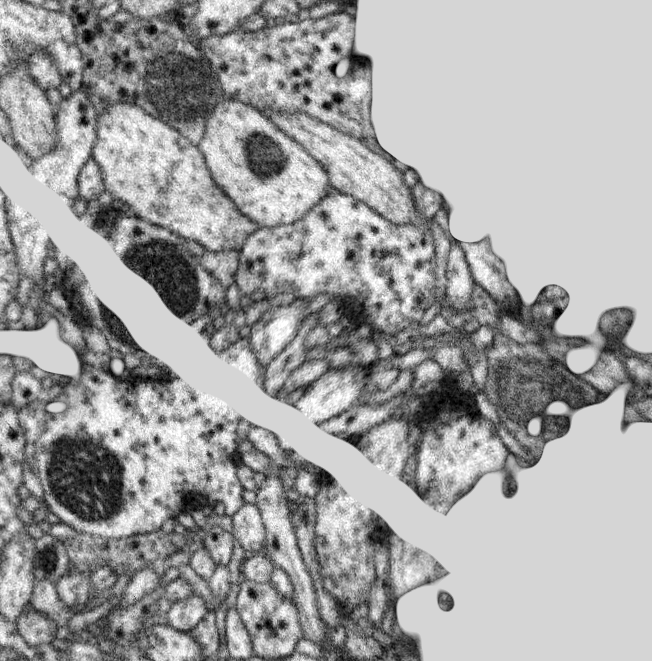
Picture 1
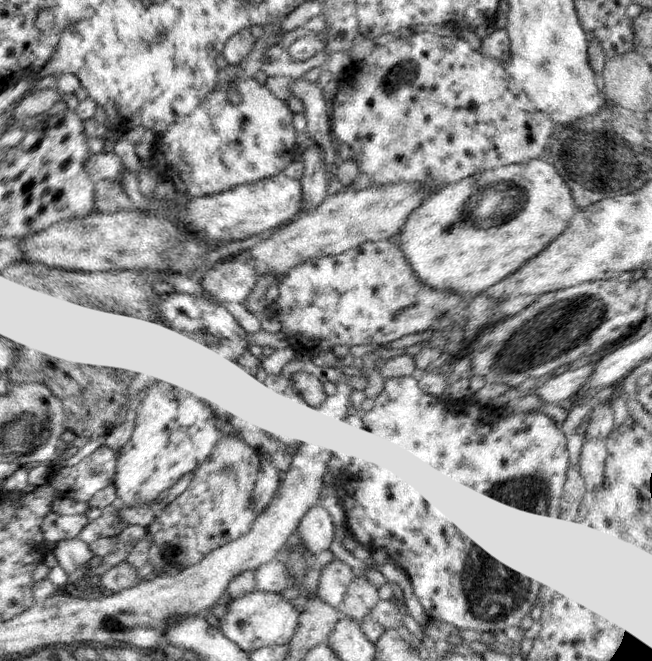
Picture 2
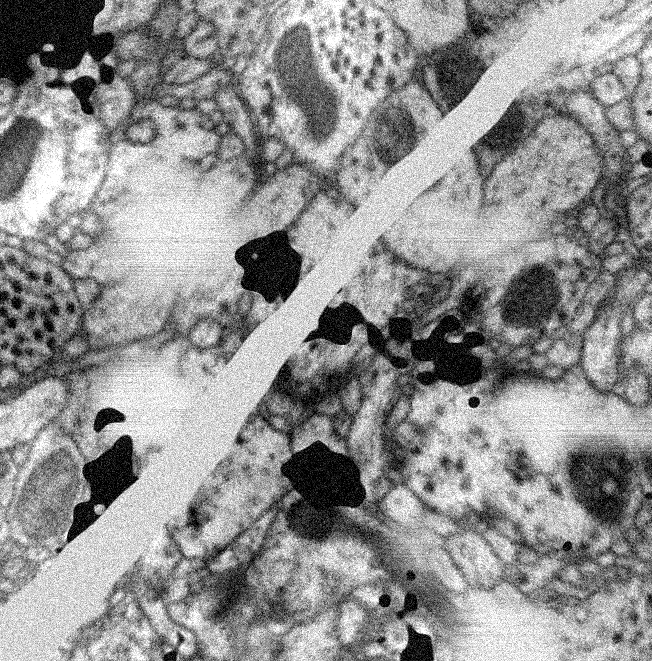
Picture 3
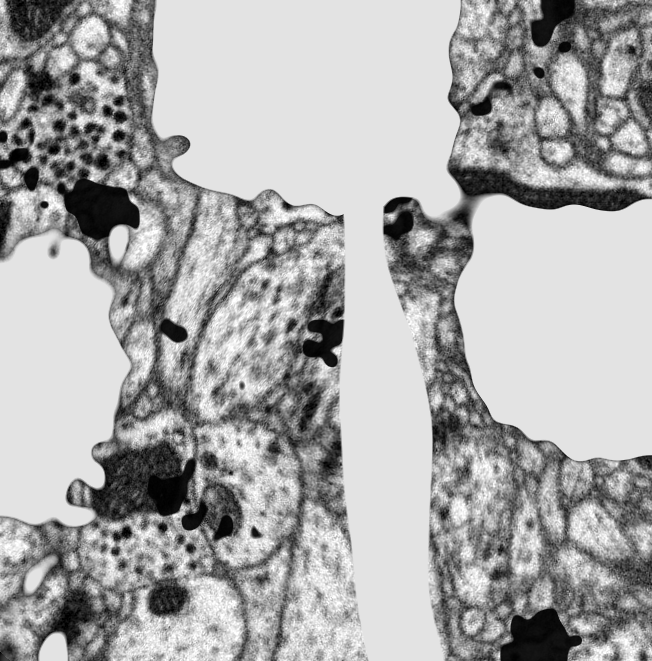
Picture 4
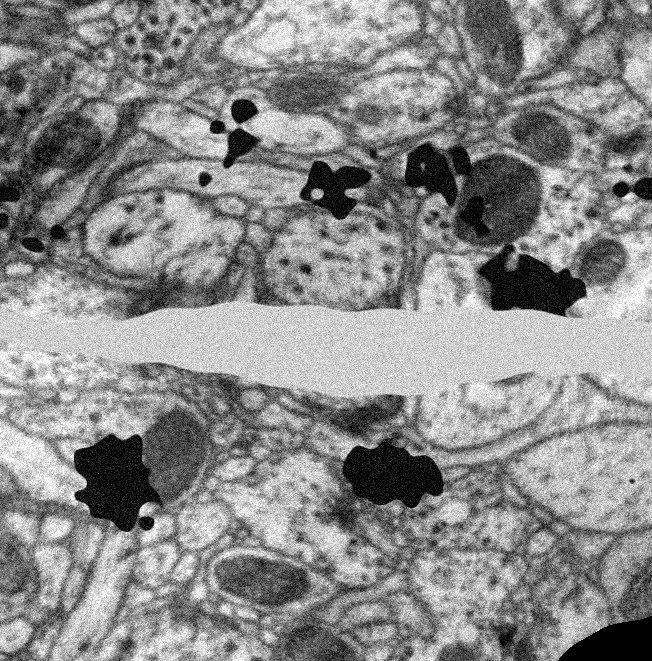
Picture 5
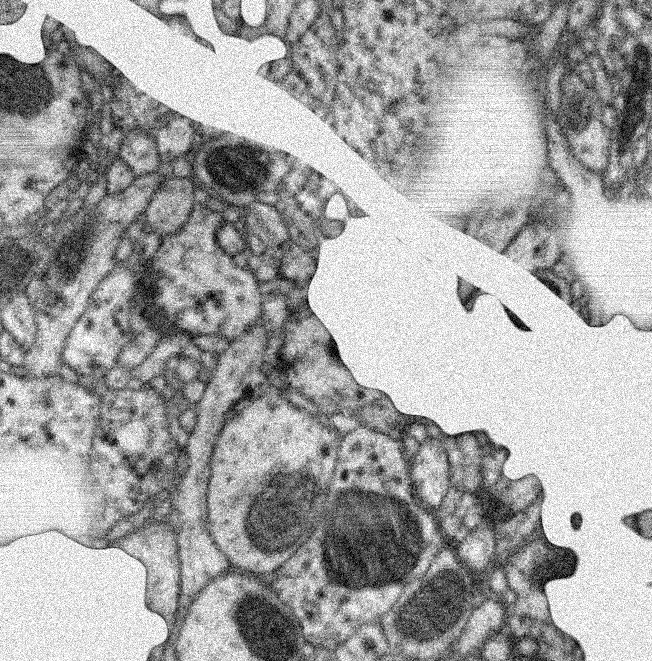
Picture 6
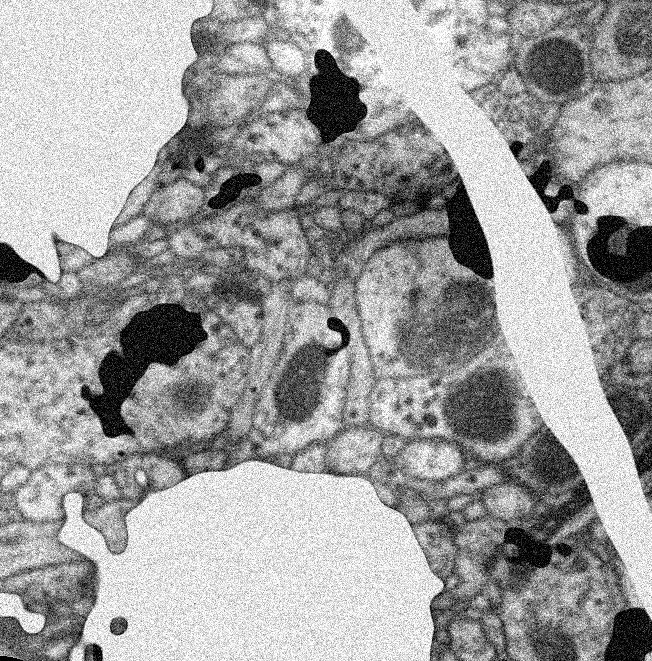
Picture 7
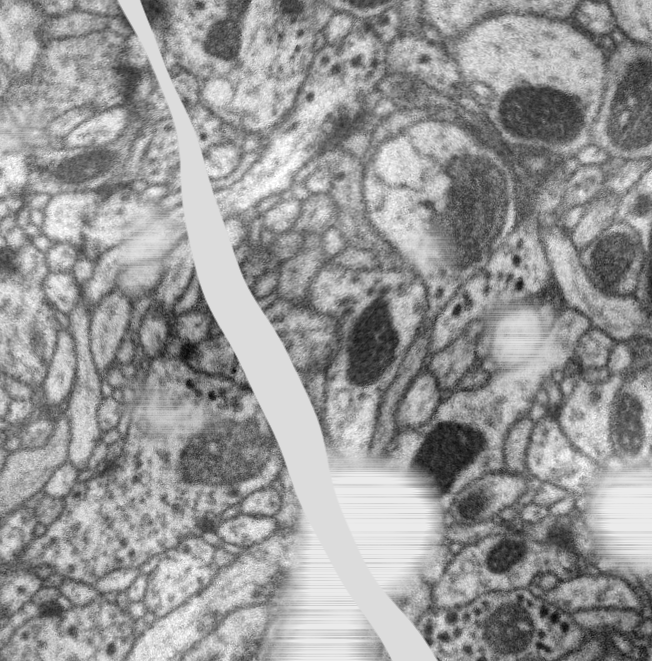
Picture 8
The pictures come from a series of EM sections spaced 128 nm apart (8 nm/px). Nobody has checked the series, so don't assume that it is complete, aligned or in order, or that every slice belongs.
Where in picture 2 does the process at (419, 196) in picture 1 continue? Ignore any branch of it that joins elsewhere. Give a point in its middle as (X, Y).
(313, 184)

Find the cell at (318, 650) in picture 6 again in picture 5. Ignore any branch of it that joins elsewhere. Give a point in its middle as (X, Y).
(641, 213)

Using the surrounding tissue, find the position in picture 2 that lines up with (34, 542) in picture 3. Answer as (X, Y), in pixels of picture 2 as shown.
(6, 457)

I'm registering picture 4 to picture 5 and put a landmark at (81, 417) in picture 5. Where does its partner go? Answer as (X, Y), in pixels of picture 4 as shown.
(516, 102)

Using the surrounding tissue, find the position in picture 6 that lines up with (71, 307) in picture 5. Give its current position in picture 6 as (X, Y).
(408, 81)

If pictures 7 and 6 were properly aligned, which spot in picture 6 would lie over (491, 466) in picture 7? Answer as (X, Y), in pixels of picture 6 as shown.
(432, 545)

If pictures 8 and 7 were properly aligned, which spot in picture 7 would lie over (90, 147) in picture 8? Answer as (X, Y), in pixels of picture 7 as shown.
(218, 70)

